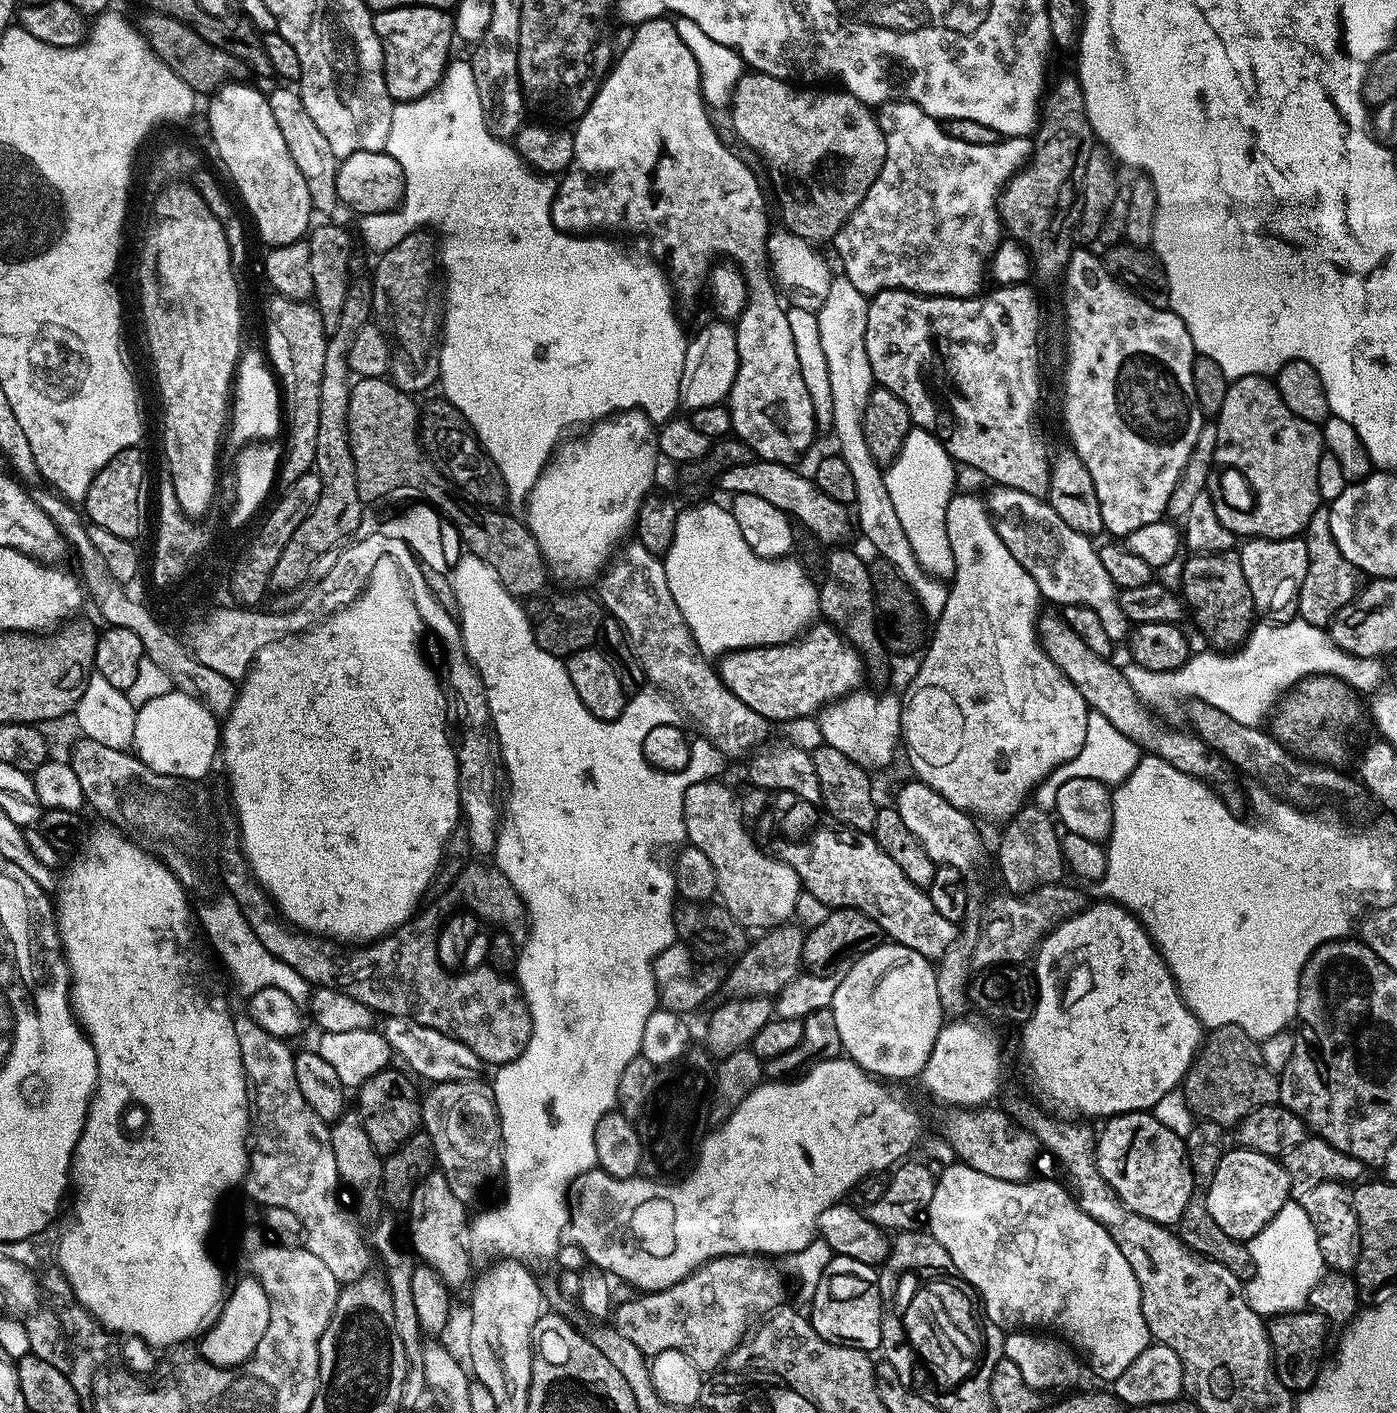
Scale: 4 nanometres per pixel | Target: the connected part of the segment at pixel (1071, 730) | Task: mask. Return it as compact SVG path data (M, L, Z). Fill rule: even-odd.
M953 495L952 501L946 510L946 534L950 538L950 550L954 550L954 566L956 572L953 574L946 598L946 606L942 606L942 614L935 617L934 627L930 632L930 639L923 653L924 661L920 664L920 669L912 676L912 681L908 684L908 689L902 692L902 703L900 705L900 739L902 748L908 751L908 764L912 767L912 772L917 781L925 784L946 798L956 808L971 814L973 817L984 820L1000 820L1007 822L1025 807L1024 800L1035 793L1037 786L1059 765L1070 762L1078 750L1082 750L1082 742L1086 742L1086 726L1088 725L1089 707L1088 703L1078 694L1074 682L1050 662L1050 658L1045 654L1036 638L1036 621L1041 615L1042 597L1034 578L1006 550L1006 542L998 538L996 525L987 510L987 505L983 499L976 496Z

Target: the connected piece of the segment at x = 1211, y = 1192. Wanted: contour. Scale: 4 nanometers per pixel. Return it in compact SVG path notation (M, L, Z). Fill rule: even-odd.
M1232 1146L1218 1162L1218 1170L1214 1170L1214 1178L1203 1195L1206 1210L1210 1210L1210 1218L1218 1222L1220 1229L1230 1238L1246 1242L1266 1227L1284 1204L1289 1203L1291 1190L1290 1178L1277 1157Z

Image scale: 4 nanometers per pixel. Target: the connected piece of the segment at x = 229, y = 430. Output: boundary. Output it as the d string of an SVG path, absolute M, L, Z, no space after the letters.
M256 348L241 351L240 360L236 363L236 375L234 387L230 397L230 419L226 425L226 435L222 441L222 448L225 453L237 454L248 444L259 441L267 441L275 437L274 434L282 428L282 389L266 359L265 353Z

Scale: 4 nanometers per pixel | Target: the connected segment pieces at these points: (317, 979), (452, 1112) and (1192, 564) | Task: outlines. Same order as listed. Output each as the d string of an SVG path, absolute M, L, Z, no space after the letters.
M237 857L222 888L238 902L246 922L250 922L250 930L258 934L258 942L262 942L262 946L266 946L270 954L286 962L286 966L294 966L294 970L298 970L298 974L302 974L302 978L306 978L309 985L350 994L350 998L358 998L358 1002L371 1008L373 1013L380 1015L381 1012L381 1017L401 1016L410 1018L422 1026L430 1026L470 1046L470 1050L474 1050L474 1054L479 1056L481 1063L487 1065L488 1063L492 1064L491 1066L508 1064L520 1056L522 1050L528 1045L532 1034L532 1019L520 993L519 985L515 981L494 971L487 964L477 968L476 971L454 973L443 968L438 962L438 934L442 923L442 915L440 916L438 909L425 907L408 923L403 924L390 935L381 936L379 940L353 951L356 953L348 960L347 954L343 952L345 949L339 943L325 940L323 936L293 930L287 923L282 922L275 904L264 895L264 889L252 879L248 861L243 857Z
M459 1080L445 1084L433 1083L422 1100L422 1128L432 1139L436 1164L449 1183L455 1197L471 1205L472 1199L480 1192L483 1184L499 1177L504 1170L504 1146L500 1142L500 1115L496 1112L496 1102L492 1098L491 1087L480 1080Z
M1227 552L1192 554L1184 560L1180 579L1182 599L1190 609L1190 616L1196 619L1200 632L1216 650L1232 650L1243 645L1254 627L1256 607L1246 586L1246 574L1242 574L1240 557Z

